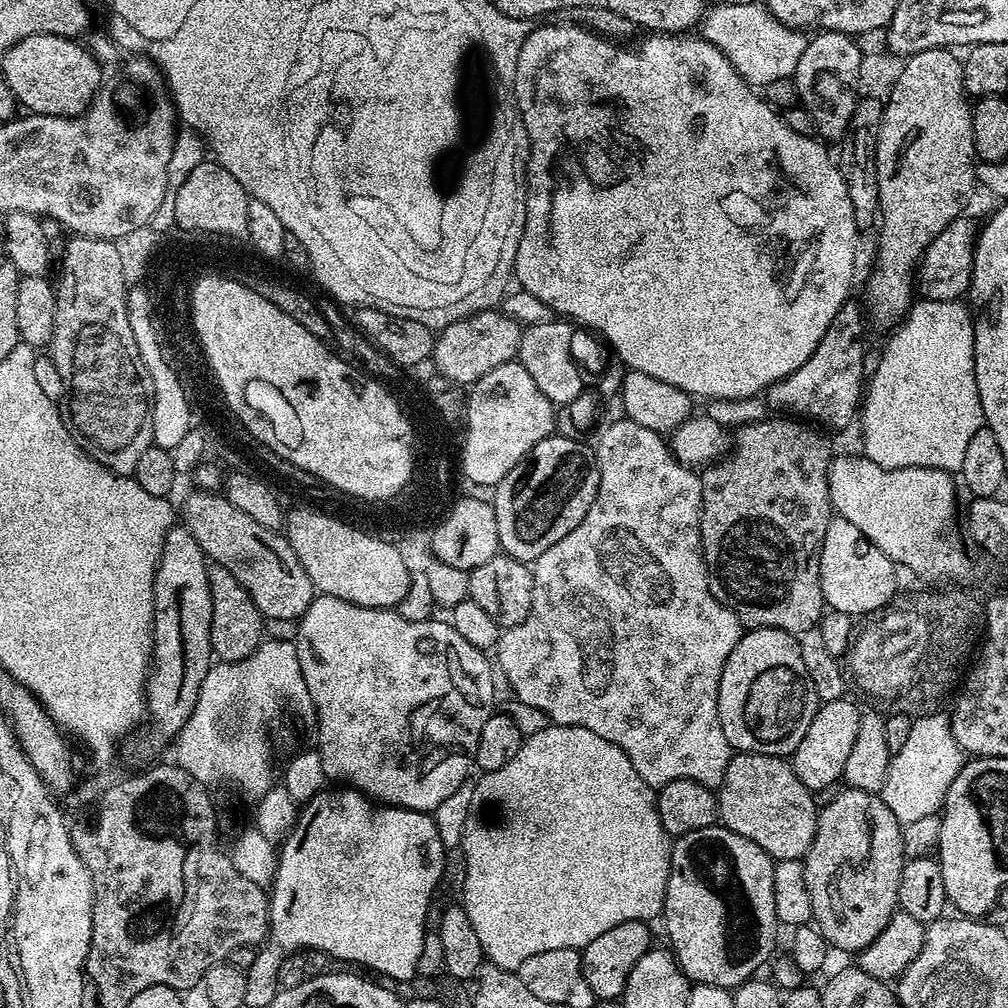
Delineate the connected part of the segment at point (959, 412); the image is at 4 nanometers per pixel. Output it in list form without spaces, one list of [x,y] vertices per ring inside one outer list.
[[[920,298],[908,309],[908,315],[891,329],[892,337],[882,345],[881,361],[878,370],[866,380],[866,387],[862,393],[862,403],[858,409],[858,425],[864,435],[863,455],[869,460],[878,462],[883,468],[909,468],[910,466],[926,466],[937,468],[949,474],[959,473],[962,458],[966,458],[966,445],[980,428],[985,427],[982,398],[978,394],[978,382],[974,378],[974,326],[972,313],[967,303],[960,300],[930,300]]]

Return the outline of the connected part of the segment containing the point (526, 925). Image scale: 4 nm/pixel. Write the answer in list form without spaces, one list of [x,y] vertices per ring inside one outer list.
[[[549,723],[548,728],[540,728],[537,732],[528,732],[522,746],[506,766],[493,772],[485,772],[479,778],[476,789],[472,792],[472,805],[468,808],[468,817],[464,820],[464,840],[462,847],[466,856],[466,882],[462,893],[462,907],[478,933],[478,942],[482,942],[482,950],[487,963],[496,964],[500,968],[518,970],[526,958],[533,954],[543,954],[546,950],[566,950],[574,948],[582,950],[598,934],[606,934],[606,930],[618,926],[622,922],[643,920],[652,922],[664,911],[666,886],[670,874],[670,858],[672,857],[672,840],[668,831],[662,826],[656,809],[656,792],[638,775],[638,770],[626,758],[626,754],[614,742],[606,742],[594,730],[586,730],[582,726],[566,726]]]

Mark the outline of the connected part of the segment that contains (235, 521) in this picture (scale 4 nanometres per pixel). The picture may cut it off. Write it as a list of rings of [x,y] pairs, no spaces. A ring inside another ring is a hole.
[[[199,490],[193,491],[193,493],[193,496],[184,504],[182,524],[202,546],[205,557],[212,564],[220,564],[226,570],[230,570],[230,574],[234,574],[234,578],[238,578],[238,582],[242,582],[246,594],[250,594],[254,606],[258,606],[265,621],[299,621],[314,598],[314,589],[306,570],[302,570],[302,562],[298,562],[298,554],[294,554],[287,535],[281,534],[275,528],[267,528],[260,525],[259,522],[254,522],[254,518],[250,518],[250,514],[242,514],[242,510],[238,510],[238,506],[231,504],[223,494]]]

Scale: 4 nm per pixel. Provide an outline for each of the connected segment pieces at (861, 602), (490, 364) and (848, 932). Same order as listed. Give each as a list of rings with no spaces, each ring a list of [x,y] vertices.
[[[836,516],[830,526],[826,526],[826,538],[822,538],[820,551],[820,581],[824,603],[831,611],[859,618],[867,612],[876,614],[887,609],[896,592],[896,572],[898,568],[892,559],[882,554],[882,550],[878,550],[878,546],[854,526],[854,522]]]
[[[501,310],[474,312],[450,326],[439,329],[430,357],[436,363],[435,371],[457,386],[471,386],[490,370],[511,364],[520,350],[522,325]]]
[[[850,787],[843,791],[819,809],[814,842],[803,861],[815,927],[833,949],[858,954],[874,942],[897,909],[898,883],[906,859],[904,834],[877,793]]]

